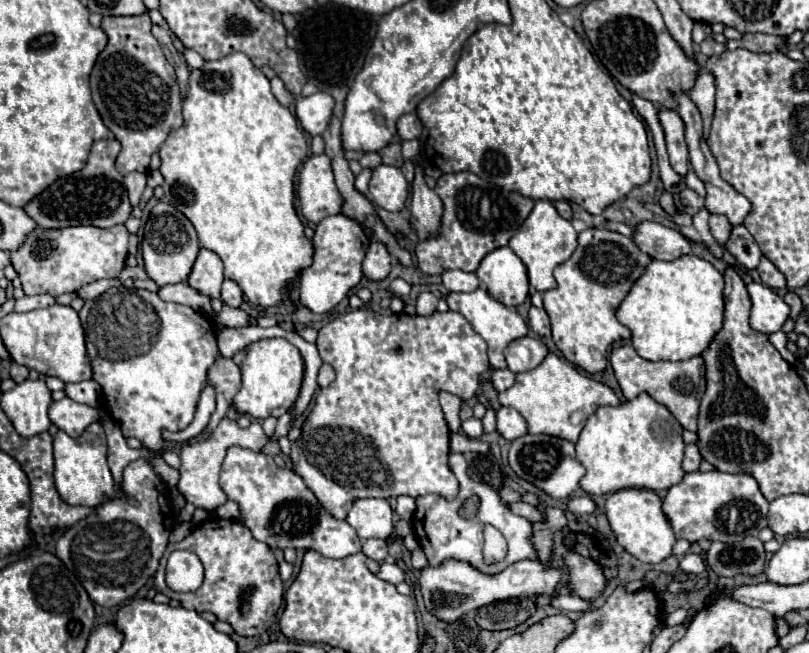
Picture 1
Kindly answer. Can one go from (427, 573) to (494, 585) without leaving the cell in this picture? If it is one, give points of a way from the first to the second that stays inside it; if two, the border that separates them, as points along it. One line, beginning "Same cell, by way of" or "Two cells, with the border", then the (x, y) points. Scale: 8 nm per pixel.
Same cell, by way of (468, 580)

